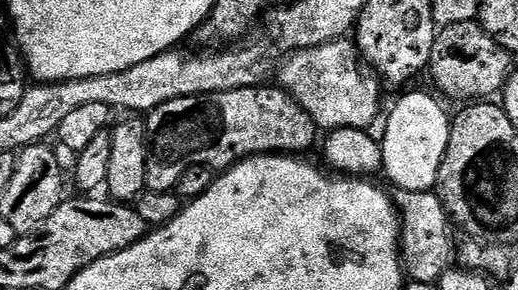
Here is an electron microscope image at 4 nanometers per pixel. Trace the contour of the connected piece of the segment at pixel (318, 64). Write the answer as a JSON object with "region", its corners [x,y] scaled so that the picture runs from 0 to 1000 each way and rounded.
{"region":[[[672,128],[556,193],[537,234],[537,286],[598,390],[612,441],[633,459],[656,438],[716,441],[734,397],[736,276],[707,238],[693,162]]]}

